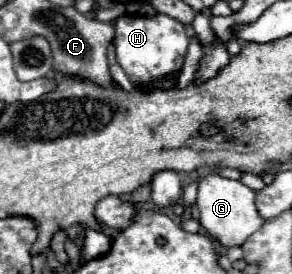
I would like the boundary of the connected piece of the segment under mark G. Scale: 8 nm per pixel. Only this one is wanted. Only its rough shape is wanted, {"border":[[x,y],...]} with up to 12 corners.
{"border":[[199,177],[199,223],[223,247],[263,225],[255,191]]}

